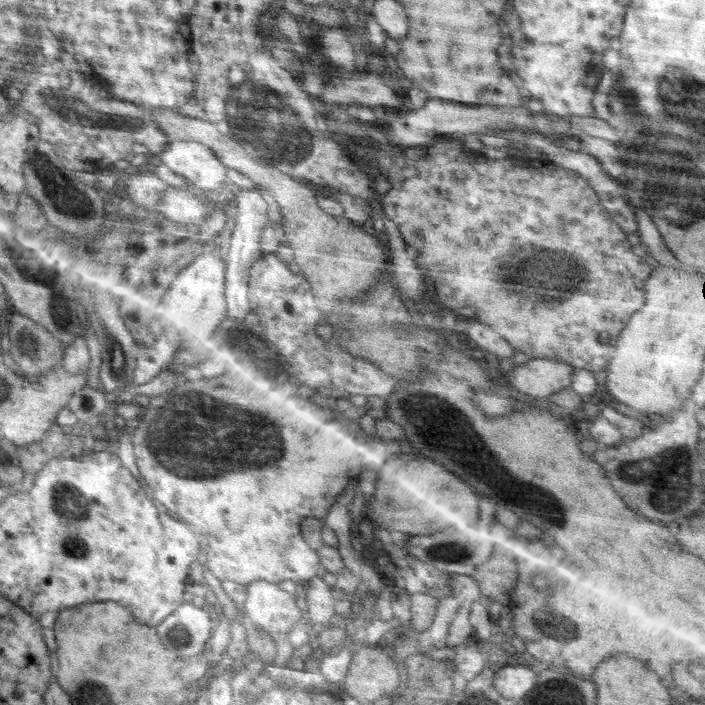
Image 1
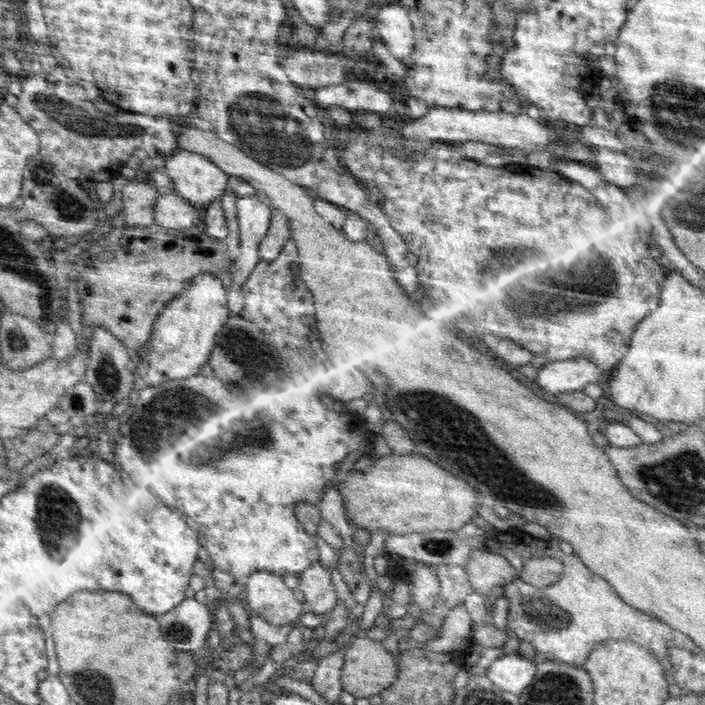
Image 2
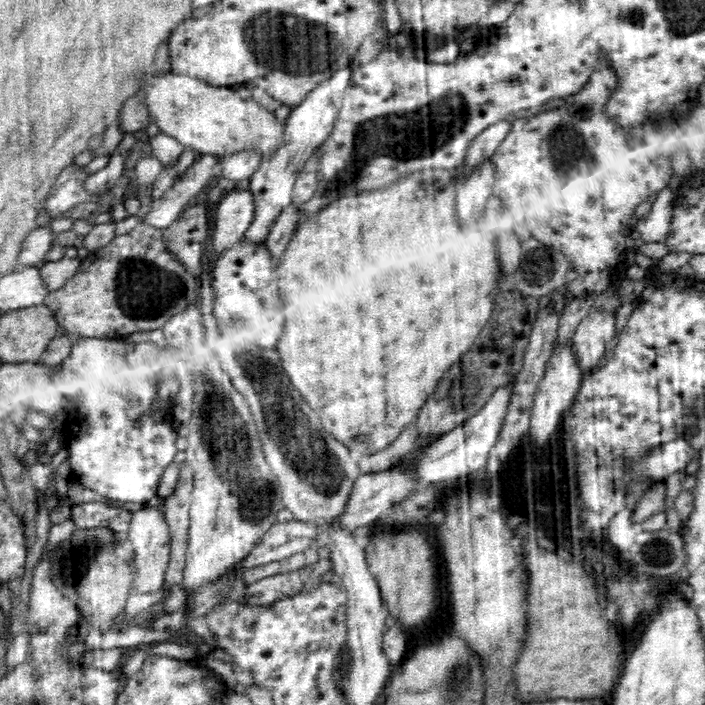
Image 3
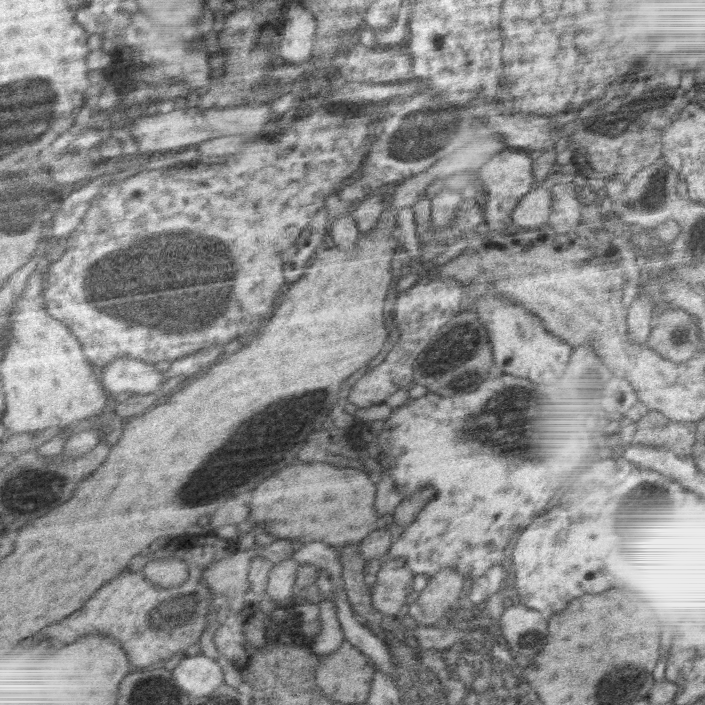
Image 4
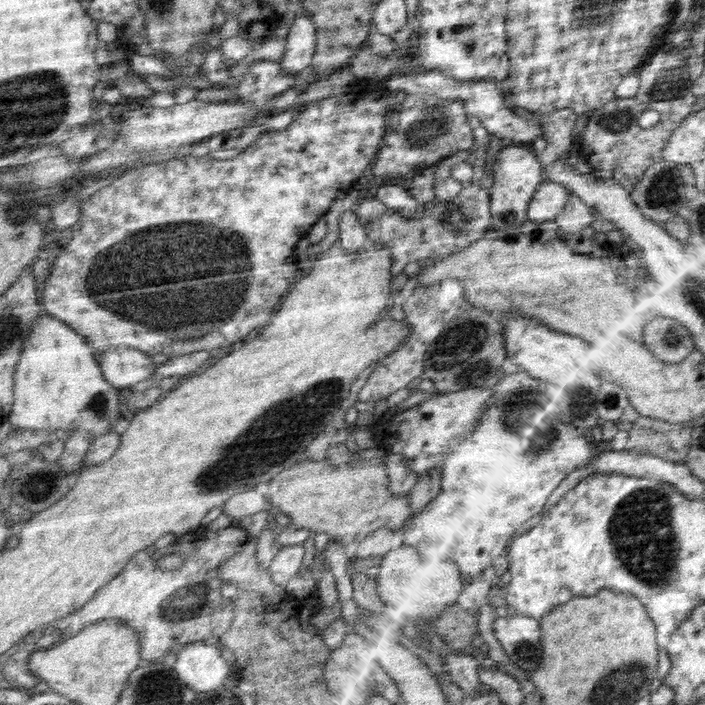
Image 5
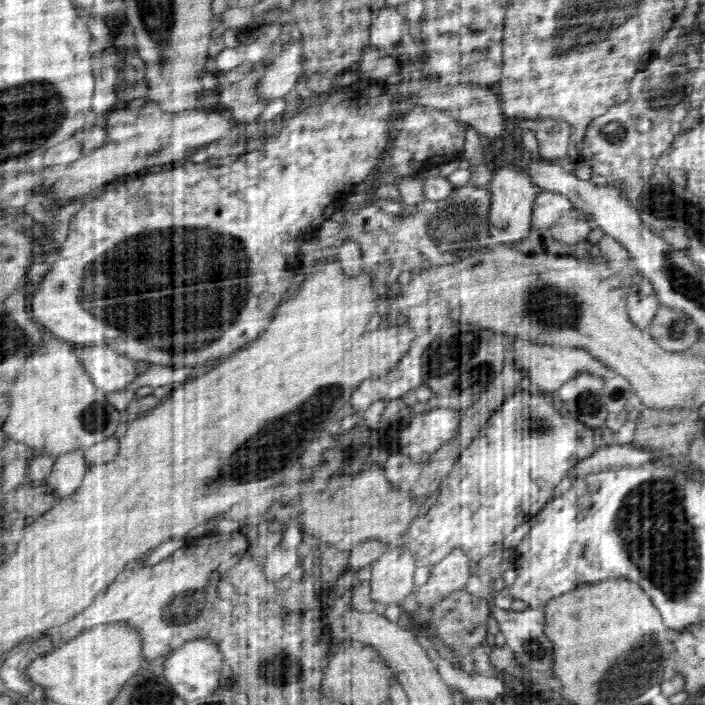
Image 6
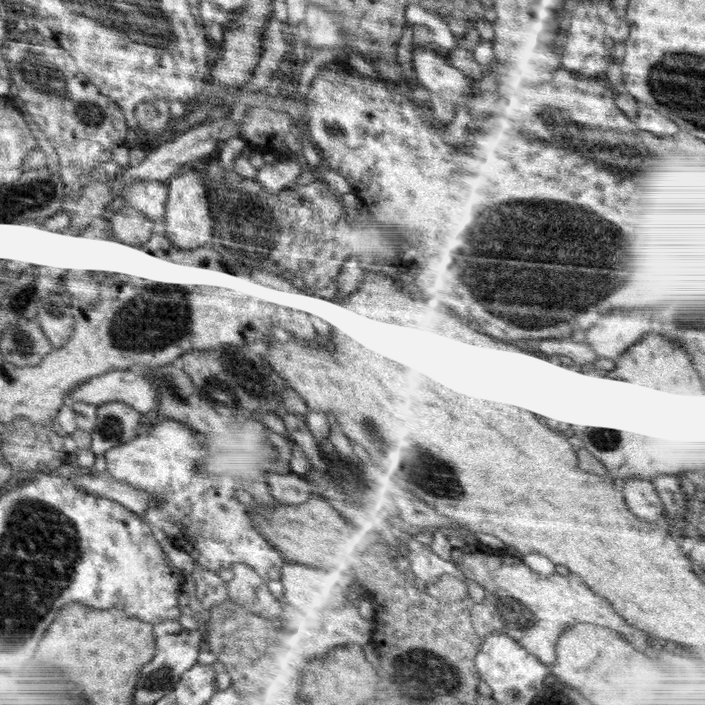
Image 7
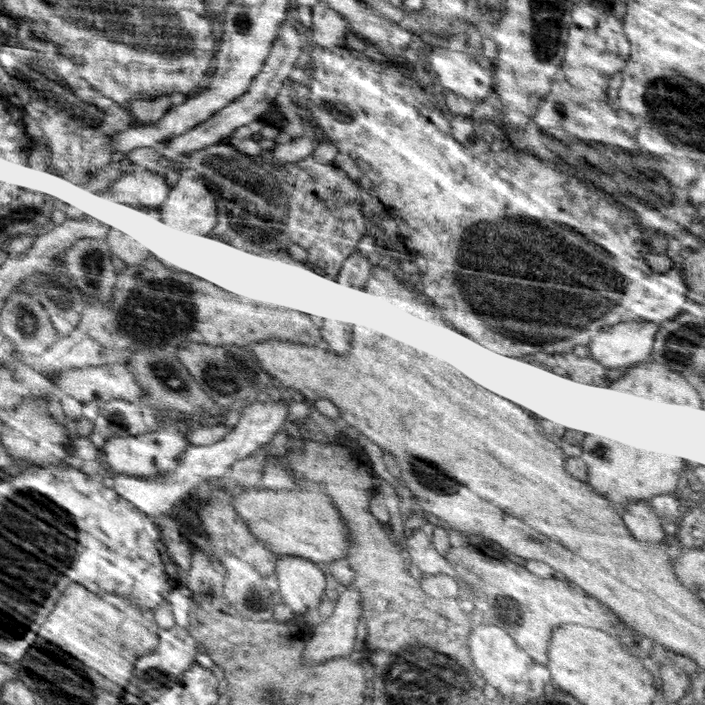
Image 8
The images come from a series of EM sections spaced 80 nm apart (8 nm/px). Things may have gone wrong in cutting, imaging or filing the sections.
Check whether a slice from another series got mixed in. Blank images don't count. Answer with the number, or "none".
3

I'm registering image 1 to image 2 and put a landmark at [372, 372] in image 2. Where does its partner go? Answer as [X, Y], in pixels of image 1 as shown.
[361, 374]

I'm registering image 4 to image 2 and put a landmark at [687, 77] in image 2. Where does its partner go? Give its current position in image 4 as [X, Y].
[11, 73]

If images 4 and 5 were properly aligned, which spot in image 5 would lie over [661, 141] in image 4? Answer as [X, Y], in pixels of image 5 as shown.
[667, 134]

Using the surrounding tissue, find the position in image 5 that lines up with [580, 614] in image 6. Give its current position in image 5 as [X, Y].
[574, 621]

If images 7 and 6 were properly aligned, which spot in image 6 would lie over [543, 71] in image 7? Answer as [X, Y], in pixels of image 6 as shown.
[167, 102]

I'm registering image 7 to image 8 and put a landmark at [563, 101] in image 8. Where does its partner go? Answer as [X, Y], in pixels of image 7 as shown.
[564, 89]

